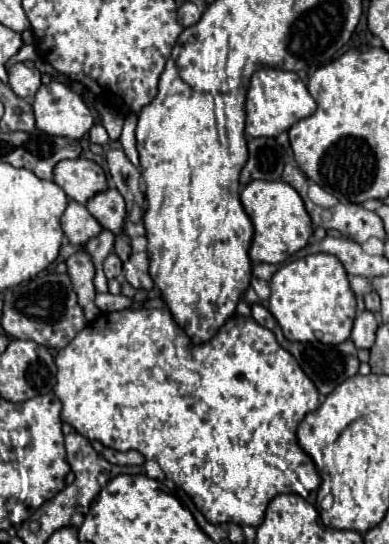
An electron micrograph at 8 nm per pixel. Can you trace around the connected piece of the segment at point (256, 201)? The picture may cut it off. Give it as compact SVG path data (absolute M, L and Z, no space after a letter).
M249 181L241 191L241 203L253 221L249 259L253 263L283 263L309 243L313 233L303 199L285 181Z

